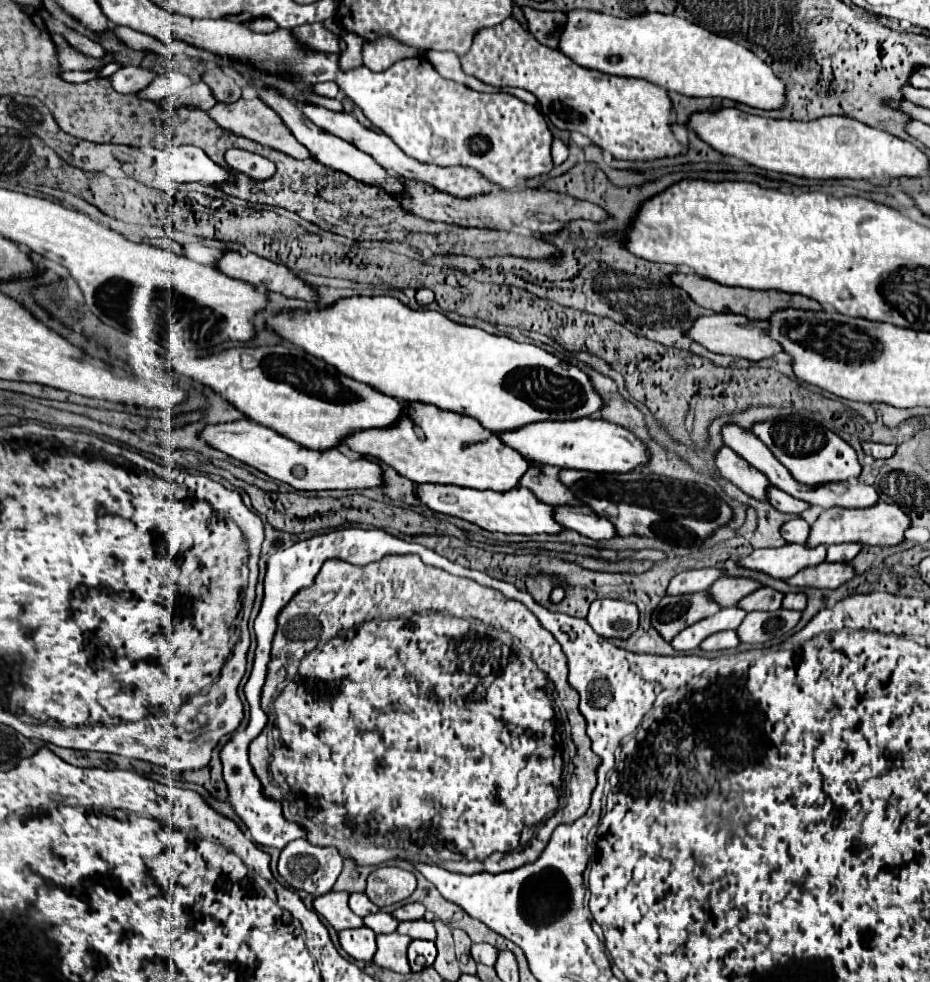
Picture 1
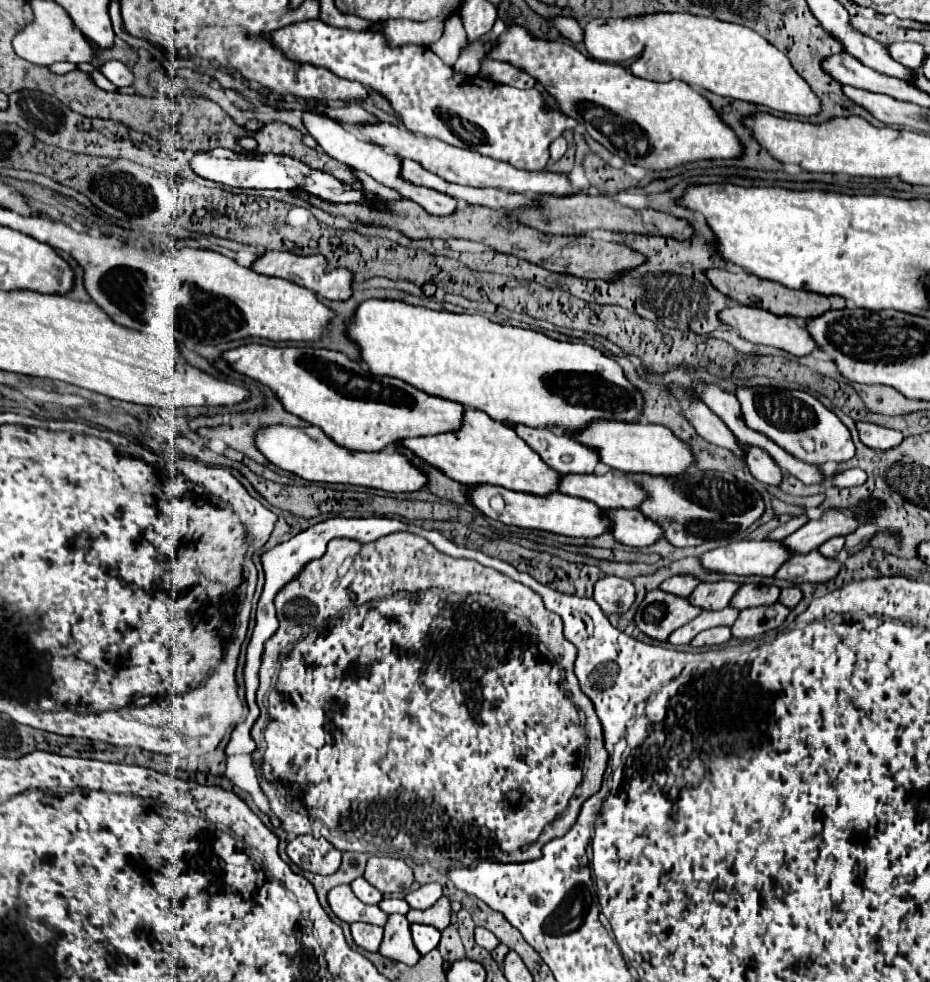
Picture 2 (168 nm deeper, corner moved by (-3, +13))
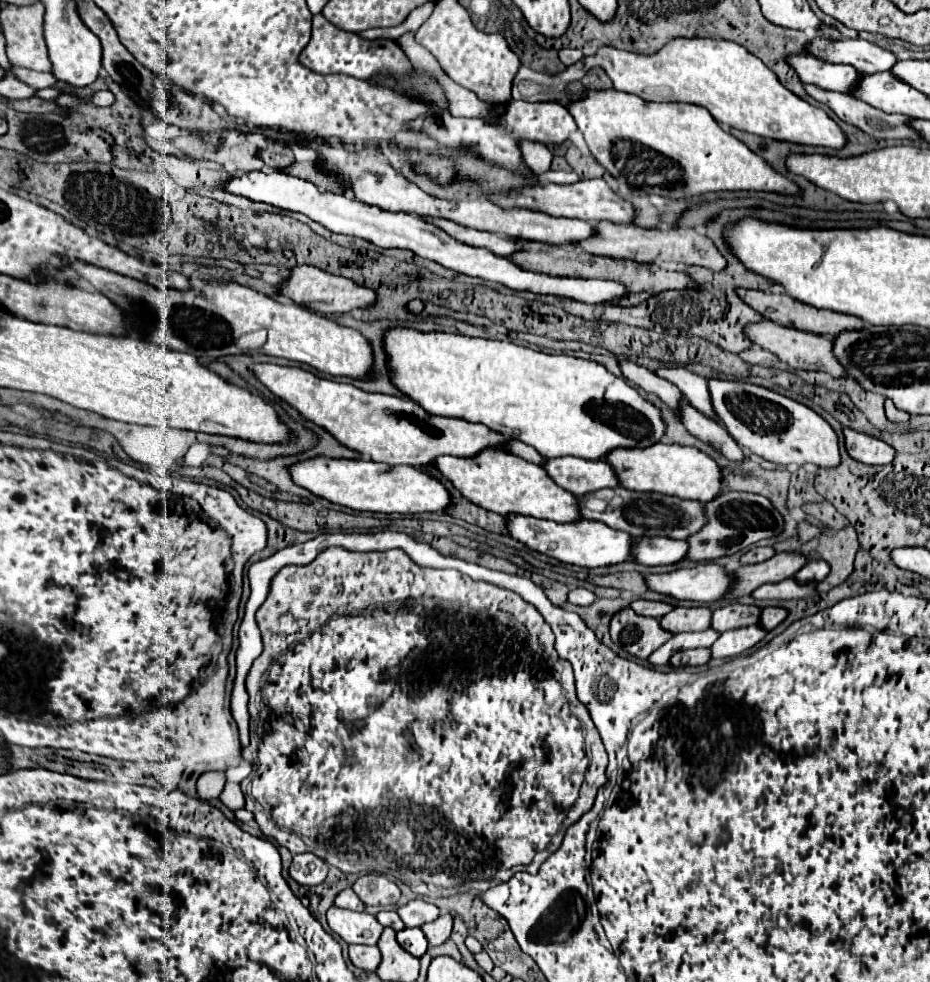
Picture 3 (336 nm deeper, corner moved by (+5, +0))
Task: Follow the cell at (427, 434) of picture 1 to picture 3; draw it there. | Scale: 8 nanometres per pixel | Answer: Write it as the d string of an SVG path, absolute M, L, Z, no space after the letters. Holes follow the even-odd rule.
M483 450L481 454L473 458L455 458L455 456L441 456L435 460L435 468L441 470L443 476L447 476L453 486L473 504L491 510L501 516L521 514L521 516L533 516L553 522L577 522L581 520L579 514L579 500L569 490L563 490L557 486L549 474L545 474L545 468L535 466L519 456L513 456L511 452L503 450Z

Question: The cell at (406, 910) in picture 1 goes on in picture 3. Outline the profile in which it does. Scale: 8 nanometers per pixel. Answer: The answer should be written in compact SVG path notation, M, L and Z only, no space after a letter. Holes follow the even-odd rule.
M421 898L407 902L407 904L401 906L397 912L399 912L399 916L401 916L401 920L405 922L407 928L423 926L423 924L427 924L427 922L433 922L433 920L437 920L439 914L441 914L435 904L425 902L425 900L421 900Z

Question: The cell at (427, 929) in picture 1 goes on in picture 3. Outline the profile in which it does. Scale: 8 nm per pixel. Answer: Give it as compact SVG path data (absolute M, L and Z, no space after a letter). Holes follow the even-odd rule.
M441 914L435 922L421 926L421 930L425 932L431 946L439 946L449 940L451 930L453 930L453 918L451 918L451 914Z

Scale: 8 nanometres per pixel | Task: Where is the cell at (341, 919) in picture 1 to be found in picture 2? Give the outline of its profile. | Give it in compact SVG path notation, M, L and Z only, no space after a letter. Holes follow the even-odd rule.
M337 885L327 893L327 901L331 911L345 923L373 923L373 925L385 925L387 915L377 905L367 905L355 897L351 891L351 885Z

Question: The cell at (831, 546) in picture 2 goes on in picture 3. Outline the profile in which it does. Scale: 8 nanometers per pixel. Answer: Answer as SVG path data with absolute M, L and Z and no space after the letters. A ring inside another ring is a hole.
M807 562L793 578L797 584L807 584L807 582L821 582L829 574L827 562Z

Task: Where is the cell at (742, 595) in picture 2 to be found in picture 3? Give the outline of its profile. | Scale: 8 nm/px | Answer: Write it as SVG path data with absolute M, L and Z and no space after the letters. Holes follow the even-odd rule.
M727 604L717 608L711 618L711 628L717 632L727 632L743 626L753 626L759 622L761 610L757 606L743 606L743 604Z

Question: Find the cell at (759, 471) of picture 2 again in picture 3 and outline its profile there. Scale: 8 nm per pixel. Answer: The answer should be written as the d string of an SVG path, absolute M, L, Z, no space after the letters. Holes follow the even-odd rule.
M687 398L681 400L681 406L679 406L679 408L681 408L681 410L679 410L679 412L681 412L681 422L685 424L685 428L687 428L693 436L697 436L697 438L701 438L703 442L711 444L715 450L719 450L721 454L725 454L725 456L727 456L729 460L733 460L733 462L741 462L741 460L743 460L741 448L739 448L737 442L729 436L729 432L725 430L723 424L719 424L717 420L701 414L697 408L693 408L693 406L687 402Z

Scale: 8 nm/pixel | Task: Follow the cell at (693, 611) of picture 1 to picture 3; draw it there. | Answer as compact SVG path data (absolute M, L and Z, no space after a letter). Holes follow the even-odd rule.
M631 608L613 614L609 634L617 646L637 658L649 658L653 650L671 638L671 634L661 628L659 620L639 616Z

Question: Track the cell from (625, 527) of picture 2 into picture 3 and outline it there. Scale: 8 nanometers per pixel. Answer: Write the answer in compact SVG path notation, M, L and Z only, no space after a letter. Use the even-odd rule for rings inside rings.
M639 538L633 546L633 558L645 566L667 566L685 560L689 544L669 538Z

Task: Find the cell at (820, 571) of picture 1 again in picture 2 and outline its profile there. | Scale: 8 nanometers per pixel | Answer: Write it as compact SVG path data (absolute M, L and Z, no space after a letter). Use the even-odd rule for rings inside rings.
M817 549L805 553L805 555L793 555L789 561L785 561L779 571L775 573L777 579L787 579L791 583L825 583L837 577L841 569L841 561L823 557Z

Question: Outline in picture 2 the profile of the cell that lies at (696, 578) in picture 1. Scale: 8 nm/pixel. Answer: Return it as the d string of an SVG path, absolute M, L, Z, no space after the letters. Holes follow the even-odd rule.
M675 575L675 577L669 577L665 583L661 583L661 589L667 591L667 593L675 593L675 595L681 595L681 597L689 597L699 583L701 581L697 581L697 577Z

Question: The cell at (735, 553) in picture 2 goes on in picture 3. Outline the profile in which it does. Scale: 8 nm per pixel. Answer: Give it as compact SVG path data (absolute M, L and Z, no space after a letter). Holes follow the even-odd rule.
M715 562L697 564L689 570L673 570L669 574L643 574L649 590L667 594L675 600L713 602L731 588L731 574Z

